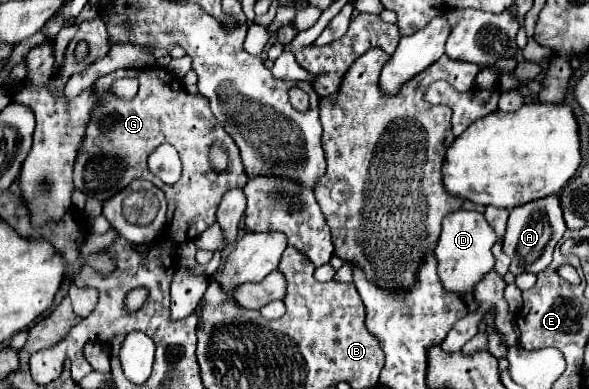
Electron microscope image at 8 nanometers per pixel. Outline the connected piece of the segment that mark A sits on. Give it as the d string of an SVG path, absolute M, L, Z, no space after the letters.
M547 196L533 202L527 202L525 206L517 206L517 210L511 210L507 232L503 238L503 250L511 256L511 272L523 274L523 272L535 272L539 274L551 264L551 256L559 240L563 238L567 226L563 220L563 212L559 206L559 196Z

